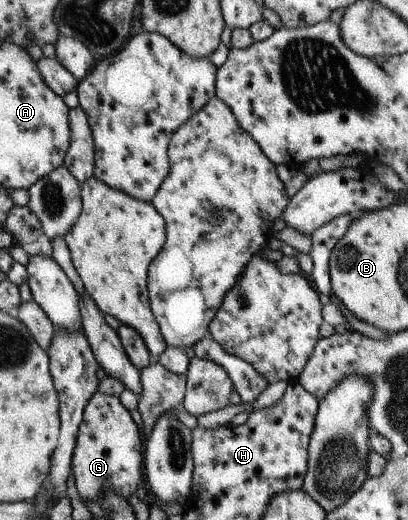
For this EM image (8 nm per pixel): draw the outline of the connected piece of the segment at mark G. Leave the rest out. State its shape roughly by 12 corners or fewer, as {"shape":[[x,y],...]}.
{"shape":[[118,397],[84,407],[71,456],[82,502],[144,483],[140,428]]}

